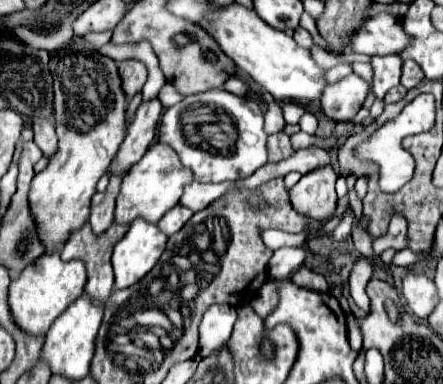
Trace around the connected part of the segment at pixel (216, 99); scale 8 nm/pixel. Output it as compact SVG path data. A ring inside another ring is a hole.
M213 88L207 92L199 92L193 96L187 96L183 102L171 106L165 110L161 124L159 124L159 140L169 144L181 158L183 166L189 168L195 174L197 182L223 182L223 180L235 180L245 178L253 174L257 168L267 164L267 132L263 130L265 118L258 103L249 98L235 96L231 92L225 92L221 88ZM187 112L217 112L217 126L219 126L219 140L217 142L205 142L203 138L187 138L183 130L183 114Z

